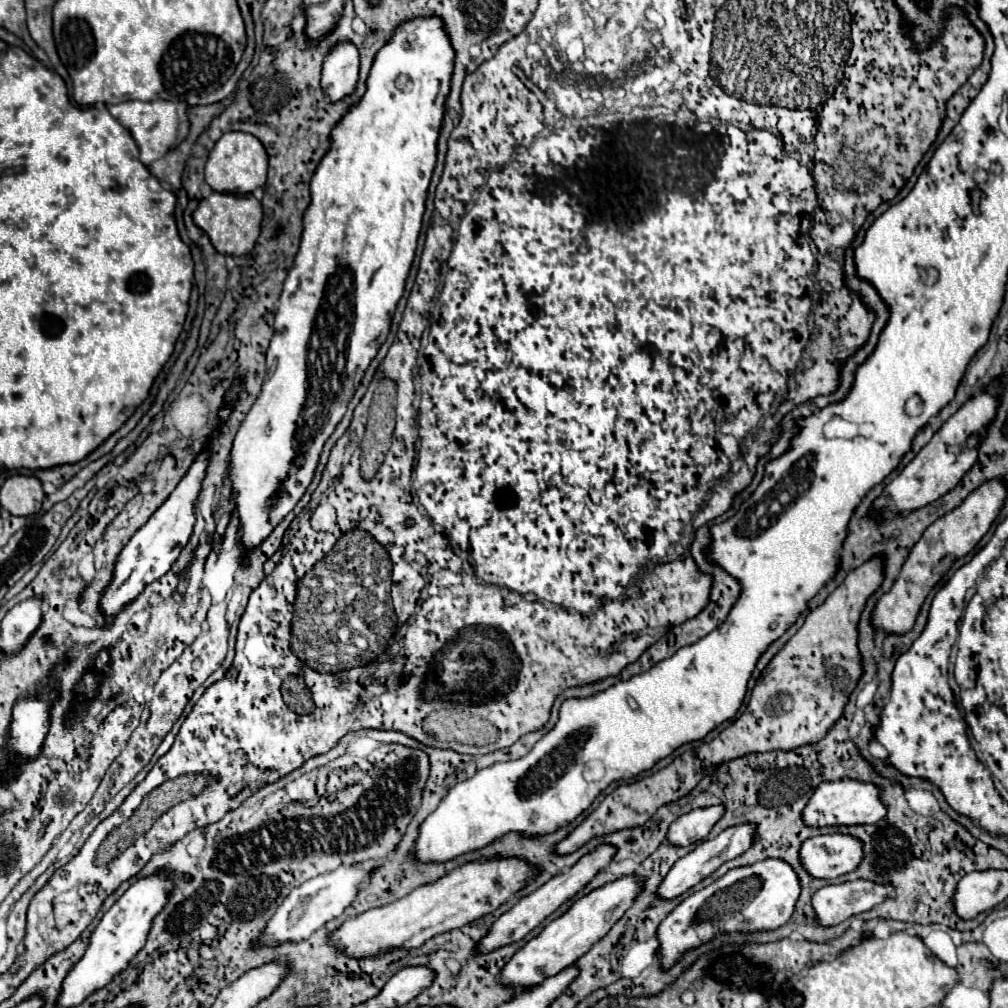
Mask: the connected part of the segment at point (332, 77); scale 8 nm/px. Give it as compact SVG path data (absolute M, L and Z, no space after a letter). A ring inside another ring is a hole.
M350 41L330 47L322 65L322 89L330 101L350 95L358 81L358 49Z

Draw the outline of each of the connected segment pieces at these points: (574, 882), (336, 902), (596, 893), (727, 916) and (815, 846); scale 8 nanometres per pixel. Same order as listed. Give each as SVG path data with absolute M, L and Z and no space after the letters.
M604 843L604 845L598 845L594 851L586 853L584 857L580 857L568 871L562 871L558 875L554 875L548 883L544 883L540 889L536 889L534 893L522 897L508 913L504 913L490 929L490 933L480 941L478 949L482 953L488 953L488 951L494 951L498 947L504 947L504 945L510 945L510 943L516 943L520 941L524 935L528 935L534 927L538 927L552 911L556 911L566 899L574 897L582 887L586 887L600 871L604 871L612 859L616 855L616 847L610 845L610 843Z
M374 861L354 863L354 865L338 867L338 869L330 871L330 873L318 875L318 877L302 883L278 907L274 917L268 921L264 933L260 935L260 941L262 943L270 941L270 945L276 945L276 943L282 943L282 941L308 939L324 923L332 921L332 919L336 919L336 917L340 917L344 913L344 909L356 899L356 895L360 893L362 885L370 879L372 871L376 871L376 869L378 869L378 863L374 863Z
M624 875L612 883L606 883L604 887L594 889L586 897L578 899L562 917L554 919L538 937L528 941L502 969L500 983L508 987L534 987L536 983L542 983L548 975L556 975L556 971L562 971L564 967L572 965L576 959L580 959L596 941L600 941L616 921L622 919L628 907L636 901L644 887L644 877L640 875Z
M764 859L746 867L736 867L724 873L708 887L686 897L658 927L662 965L672 967L686 949L710 941L718 933L778 929L794 913L800 895L800 879L784 859Z
M826 833L810 837L800 851L802 865L812 877L834 879L850 873L864 859L860 839L844 833Z

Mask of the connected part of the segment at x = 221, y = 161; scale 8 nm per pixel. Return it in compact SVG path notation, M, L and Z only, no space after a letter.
M228 131L224 133L212 151L204 167L206 183L218 193L252 193L256 187L264 187L268 173L268 155L264 145L250 133Z

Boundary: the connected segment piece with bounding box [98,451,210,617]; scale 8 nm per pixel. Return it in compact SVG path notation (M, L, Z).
M202 451L198 455L198 459L192 463L192 467L184 475L184 479L178 483L178 487L172 491L172 495L166 499L166 503L148 519L144 527L136 531L136 535L120 551L118 561L114 565L112 581L104 589L98 603L98 609L106 617L116 617L128 603L132 603L132 599L136 599L136 595L140 595L140 591L144 591L146 585L166 575L172 563L178 559L180 551L186 547L194 527L194 503L200 493L200 483L206 473L208 457L210 457L210 451Z

